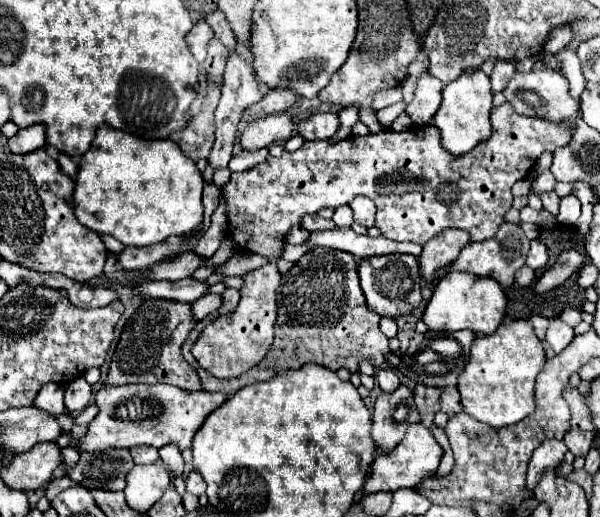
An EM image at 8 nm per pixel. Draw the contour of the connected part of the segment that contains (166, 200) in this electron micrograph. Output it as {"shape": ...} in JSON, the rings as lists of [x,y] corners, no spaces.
{"shape":[[[111,126],[97,130],[93,146],[81,158],[75,178],[75,214],[81,224],[97,234],[111,234],[125,246],[151,246],[169,236],[191,238],[203,226],[203,178],[193,160],[185,158],[173,140],[143,140]]]}

